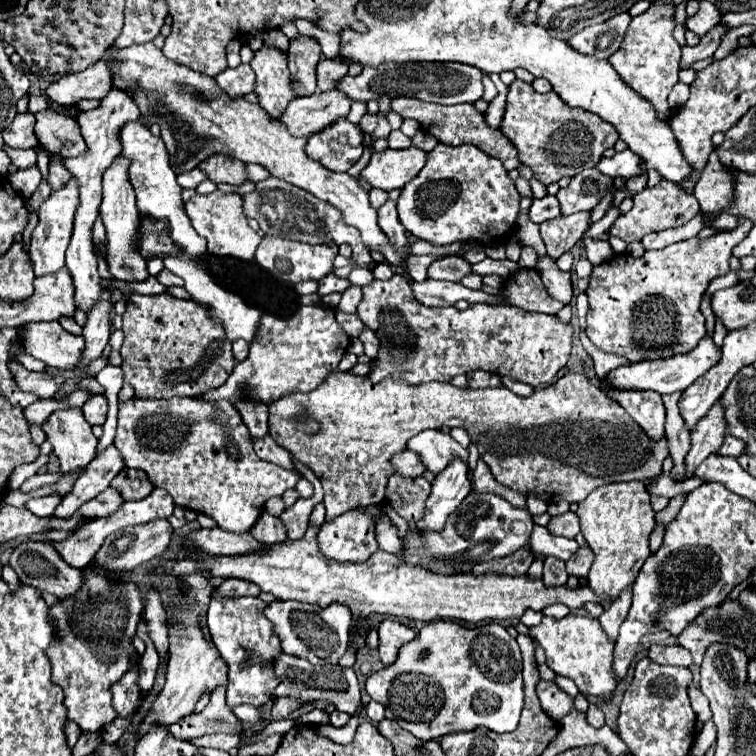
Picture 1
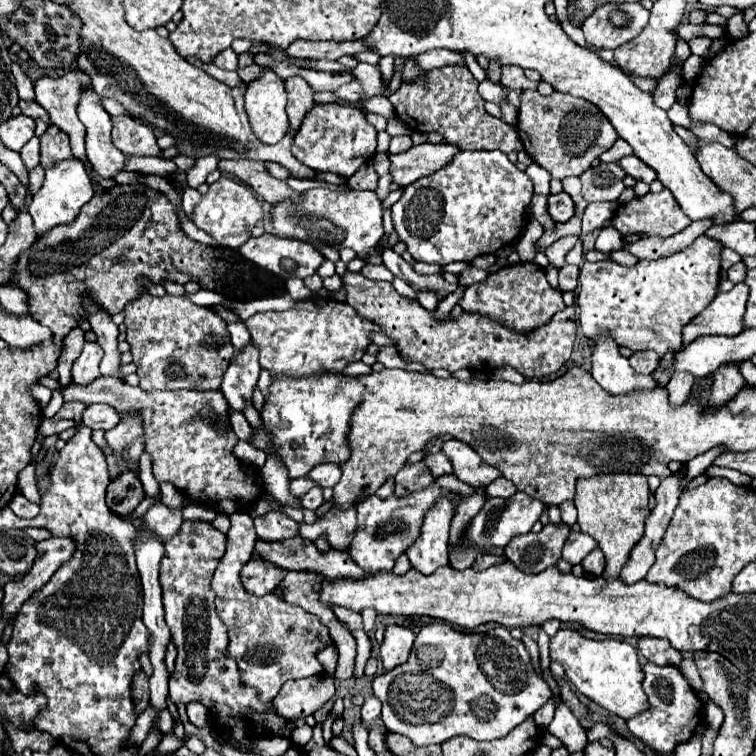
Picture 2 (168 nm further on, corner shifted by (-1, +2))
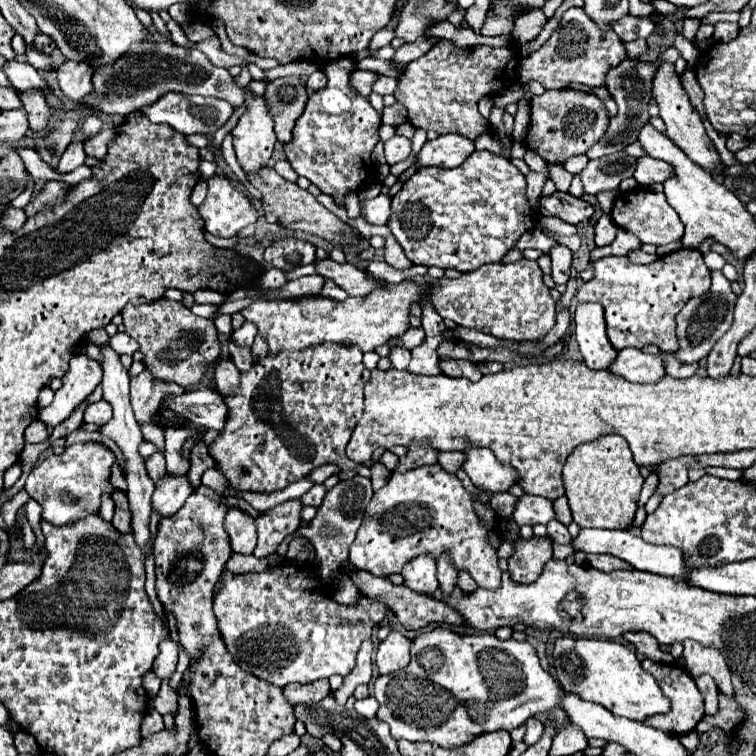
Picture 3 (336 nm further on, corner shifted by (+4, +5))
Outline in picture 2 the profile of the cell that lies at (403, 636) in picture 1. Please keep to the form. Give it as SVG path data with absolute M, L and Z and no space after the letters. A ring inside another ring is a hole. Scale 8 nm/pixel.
M386 625L384 641L380 645L380 657L384 663L384 669L390 671L392 667L404 663L410 655L414 643L414 633L404 625Z

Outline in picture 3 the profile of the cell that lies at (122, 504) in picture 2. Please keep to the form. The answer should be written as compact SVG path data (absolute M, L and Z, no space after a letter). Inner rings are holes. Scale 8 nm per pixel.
M121 490L113 492L113 502L115 502L115 516L113 516L113 526L121 534L131 534L131 510L127 496Z

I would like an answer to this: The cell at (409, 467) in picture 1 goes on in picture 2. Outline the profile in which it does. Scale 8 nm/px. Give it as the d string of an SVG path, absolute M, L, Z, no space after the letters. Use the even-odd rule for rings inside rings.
M442 453L426 455L422 461L426 463L426 467L430 469L430 473L432 473L434 477L440 477L440 475L444 475L444 473L450 473L450 471L452 471L452 465L448 463L446 455L442 455Z

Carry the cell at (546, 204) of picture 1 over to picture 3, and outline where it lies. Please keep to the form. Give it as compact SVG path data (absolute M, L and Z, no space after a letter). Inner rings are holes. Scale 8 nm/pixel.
M555 192L549 198L543 196L539 200L539 214L541 216L557 216L569 224L579 224L591 218L595 208L585 202L583 198L575 198L567 192Z

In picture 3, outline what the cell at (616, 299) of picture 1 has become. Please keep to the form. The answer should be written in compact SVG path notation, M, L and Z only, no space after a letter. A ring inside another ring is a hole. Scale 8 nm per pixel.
M677 250L657 258L653 264L633 264L625 256L607 256L595 262L595 278L577 292L579 302L599 302L605 308L607 338L615 350L627 346L643 348L655 344L661 352L677 352L675 316L693 296L711 286L711 272L699 250Z

